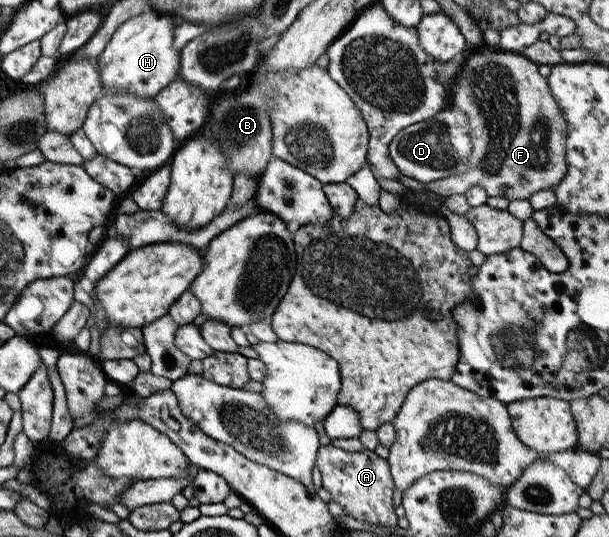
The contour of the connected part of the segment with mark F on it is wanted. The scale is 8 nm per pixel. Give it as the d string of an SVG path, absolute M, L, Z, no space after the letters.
M472 51L457 73L450 94L450 106L458 108L464 112L468 118L468 134L470 135L470 142L472 144L472 153L470 153L470 157L468 157L469 170L464 174L457 174L456 176L450 176L446 179L423 183L425 188L444 197L449 197L452 196L452 194L464 195L466 190L472 188L472 186L480 185L487 192L489 197L505 196L510 201L518 199L526 200L529 196L532 196L534 192L553 189L564 176L566 176L568 166L566 161L566 140L568 138L569 129L554 96L552 96L552 92L549 90L547 80L542 78L540 73L538 73L538 67L539 65L537 63L526 58L524 55L517 54L517 52Z

